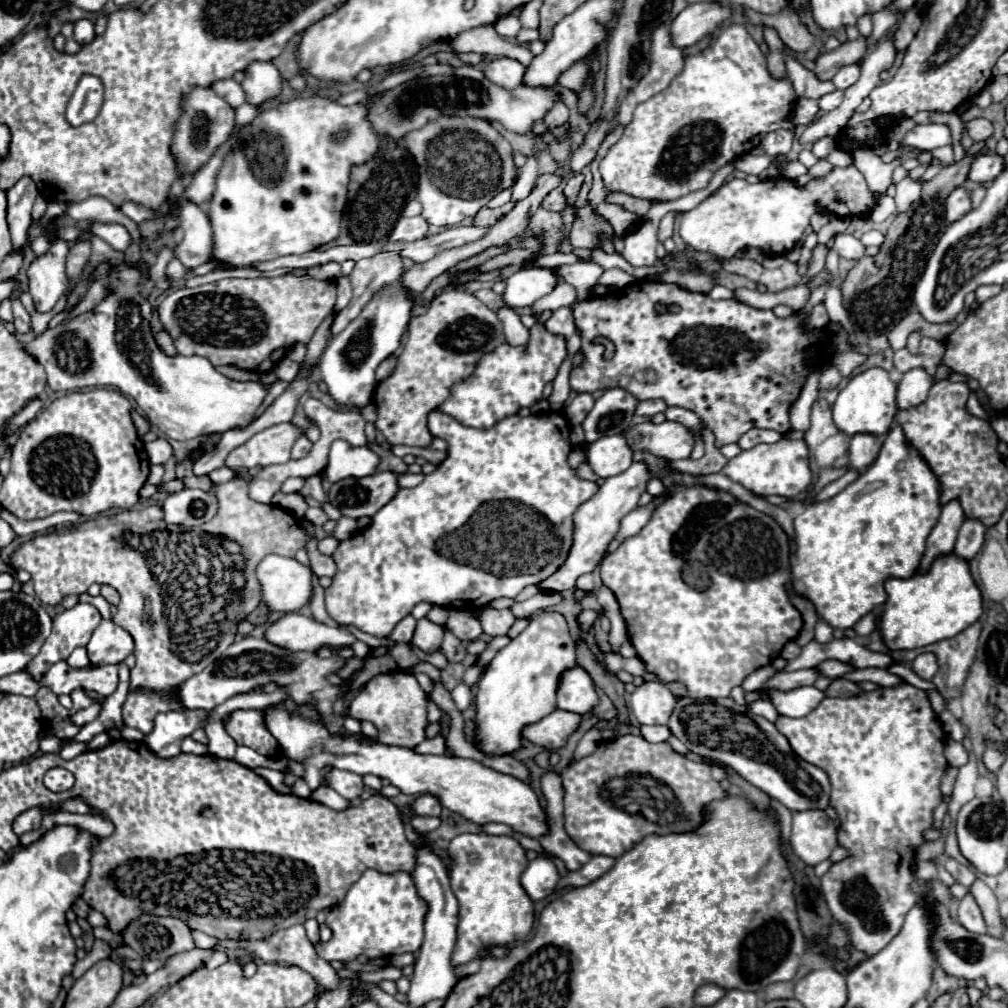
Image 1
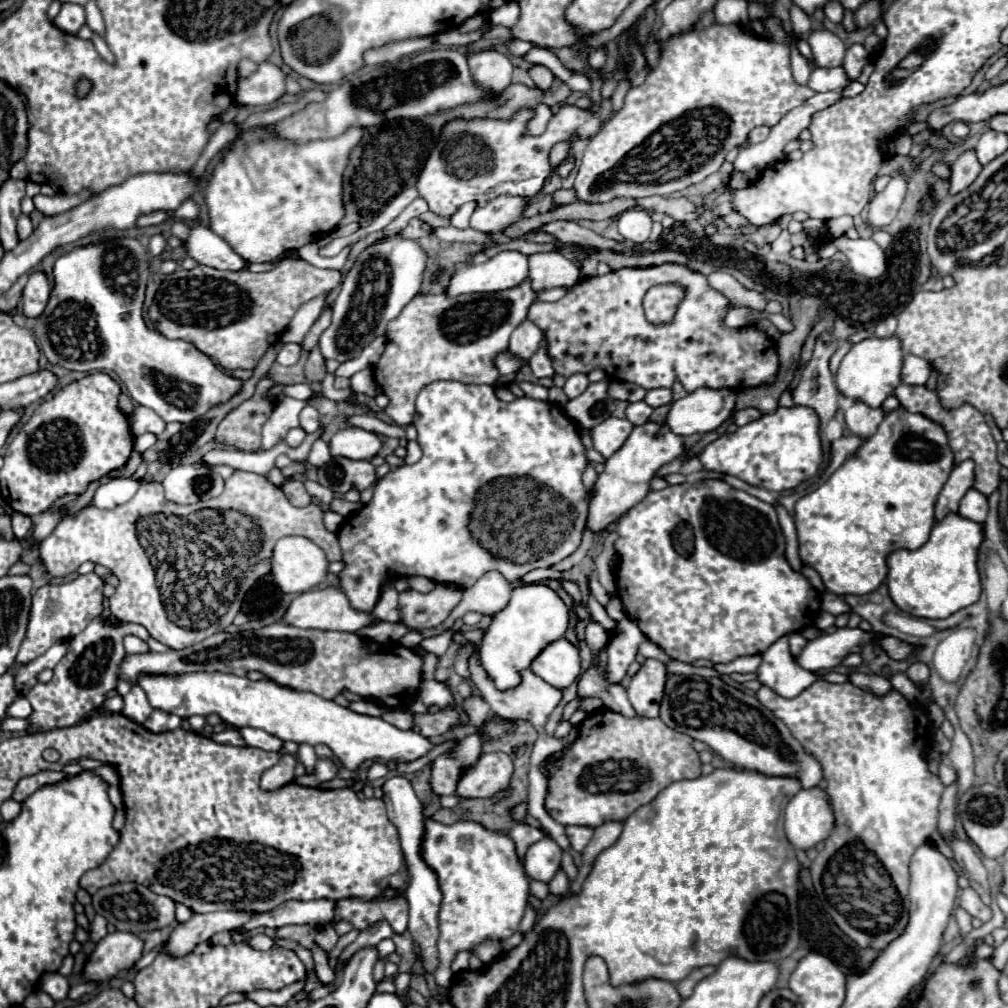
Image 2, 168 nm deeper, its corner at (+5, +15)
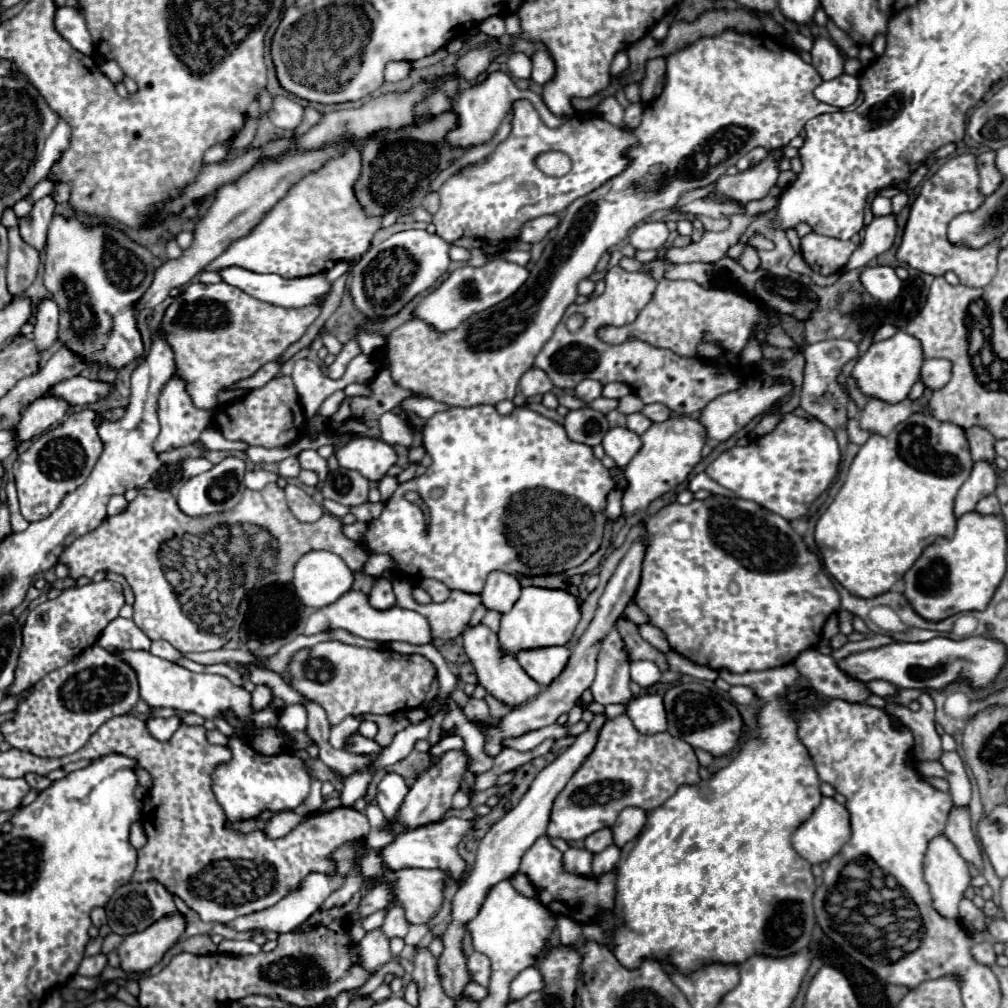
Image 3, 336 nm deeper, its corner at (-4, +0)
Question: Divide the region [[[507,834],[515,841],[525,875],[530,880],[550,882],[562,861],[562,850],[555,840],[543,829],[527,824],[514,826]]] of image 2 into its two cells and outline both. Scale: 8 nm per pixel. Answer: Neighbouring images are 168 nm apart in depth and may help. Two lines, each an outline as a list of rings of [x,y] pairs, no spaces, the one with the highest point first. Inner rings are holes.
[[[519,824],[507,833],[511,839],[515,841],[517,854],[520,859],[524,859],[527,848],[535,842],[547,836],[546,831],[535,826],[528,826],[527,824]]]
[[[543,837],[539,842],[531,844],[524,854],[522,866],[530,880],[550,882],[558,872],[562,861],[562,850],[551,837]]]

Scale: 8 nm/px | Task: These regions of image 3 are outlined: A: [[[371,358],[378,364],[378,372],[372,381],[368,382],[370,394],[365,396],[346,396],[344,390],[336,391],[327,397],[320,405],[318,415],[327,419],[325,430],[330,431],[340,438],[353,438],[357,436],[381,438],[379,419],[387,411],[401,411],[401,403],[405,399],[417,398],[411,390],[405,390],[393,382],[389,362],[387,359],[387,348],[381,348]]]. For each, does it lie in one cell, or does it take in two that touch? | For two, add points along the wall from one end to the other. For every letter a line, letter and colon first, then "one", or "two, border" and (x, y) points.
A: two, border (347, 396), (337, 408), (327, 419)

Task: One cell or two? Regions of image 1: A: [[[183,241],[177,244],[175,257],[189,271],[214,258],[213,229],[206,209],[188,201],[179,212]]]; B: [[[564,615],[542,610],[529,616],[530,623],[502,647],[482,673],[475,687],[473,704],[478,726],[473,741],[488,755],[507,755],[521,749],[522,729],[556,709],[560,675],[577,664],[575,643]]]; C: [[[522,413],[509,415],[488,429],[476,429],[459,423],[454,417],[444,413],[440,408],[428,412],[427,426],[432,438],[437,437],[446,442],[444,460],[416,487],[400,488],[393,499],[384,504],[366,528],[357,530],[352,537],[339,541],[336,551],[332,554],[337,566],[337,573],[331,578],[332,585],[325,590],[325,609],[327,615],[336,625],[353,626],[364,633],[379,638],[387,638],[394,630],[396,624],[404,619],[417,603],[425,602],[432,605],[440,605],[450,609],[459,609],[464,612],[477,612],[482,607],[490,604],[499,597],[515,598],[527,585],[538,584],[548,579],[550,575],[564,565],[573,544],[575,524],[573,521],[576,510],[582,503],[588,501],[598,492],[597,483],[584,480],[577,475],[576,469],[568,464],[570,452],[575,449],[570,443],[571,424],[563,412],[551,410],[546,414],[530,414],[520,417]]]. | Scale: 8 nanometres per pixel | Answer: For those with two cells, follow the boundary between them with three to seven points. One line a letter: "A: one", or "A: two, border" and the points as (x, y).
A: one
B: one
C: one

